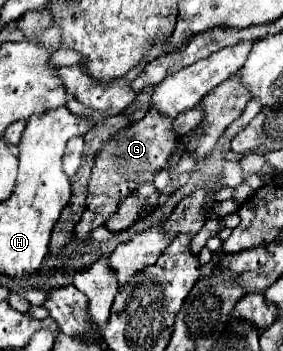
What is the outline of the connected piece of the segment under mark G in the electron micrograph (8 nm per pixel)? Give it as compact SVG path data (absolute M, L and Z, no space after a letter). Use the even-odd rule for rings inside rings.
M150 110L140 122L128 126L126 130L120 130L114 140L104 146L104 152L96 156L96 164L88 182L86 210L74 228L76 240L90 240L90 232L98 226L104 226L104 222L112 212L116 212L120 202L136 192L138 184L152 180L154 174L164 168L174 146L176 134L172 132L172 118L164 118L154 110Z

